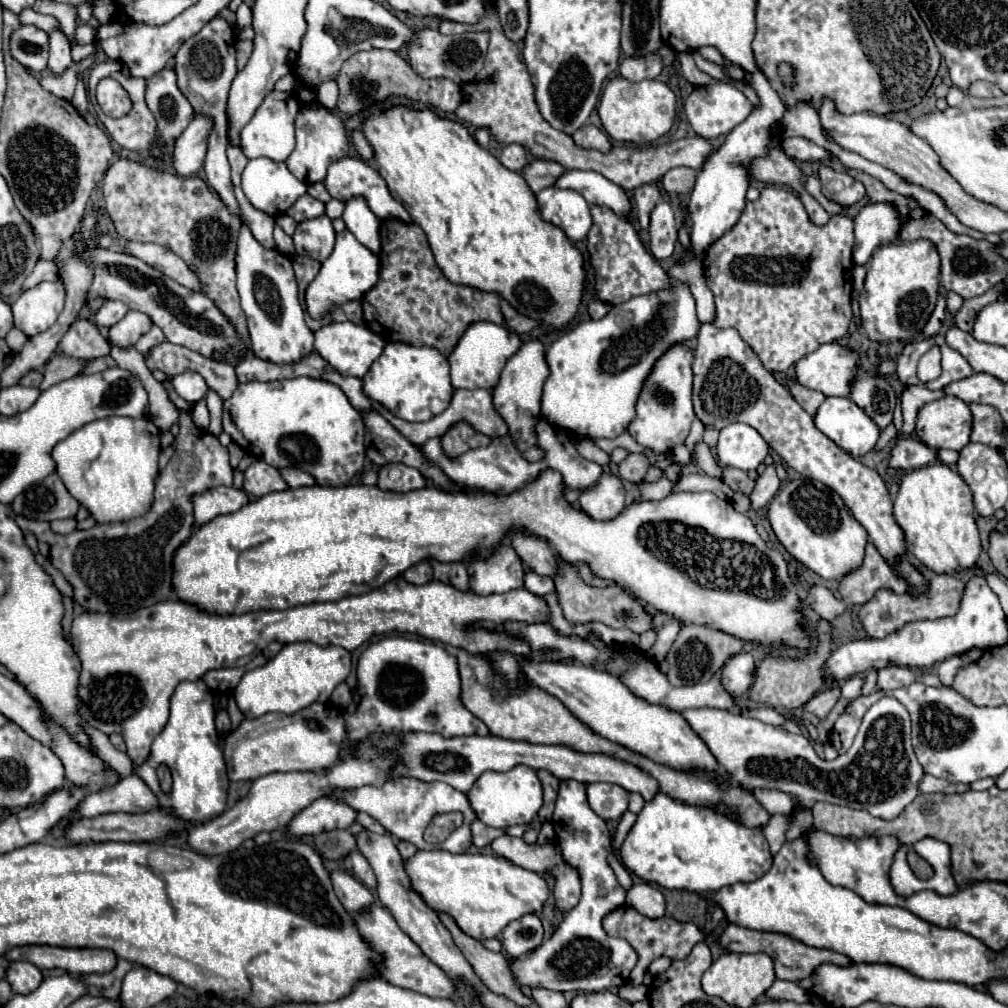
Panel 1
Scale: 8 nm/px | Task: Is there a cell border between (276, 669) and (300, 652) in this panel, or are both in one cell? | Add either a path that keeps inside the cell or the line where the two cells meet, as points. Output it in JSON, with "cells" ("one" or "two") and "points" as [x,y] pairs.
{"cells":"one","points":[[287,657]]}

